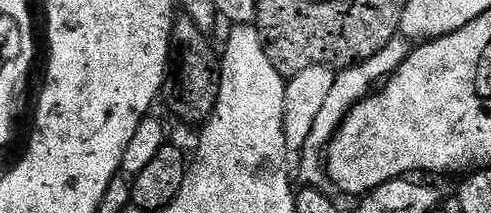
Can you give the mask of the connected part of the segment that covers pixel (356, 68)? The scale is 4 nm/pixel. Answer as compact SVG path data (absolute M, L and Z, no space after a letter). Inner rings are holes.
M396 37L381 49L381 53L373 53L360 63L352 63L350 67L344 67L336 74L333 81L333 90L329 92L319 114L313 120L313 129L305 141L303 150L297 159L297 176L303 187L317 187L320 189L328 186L327 168L325 166L325 152L331 143L331 139L339 131L339 126L345 117L360 101L376 90L377 85L394 75L397 68L407 60L407 54L413 50L412 44L402 37ZM300 158L300 159L299 159Z

